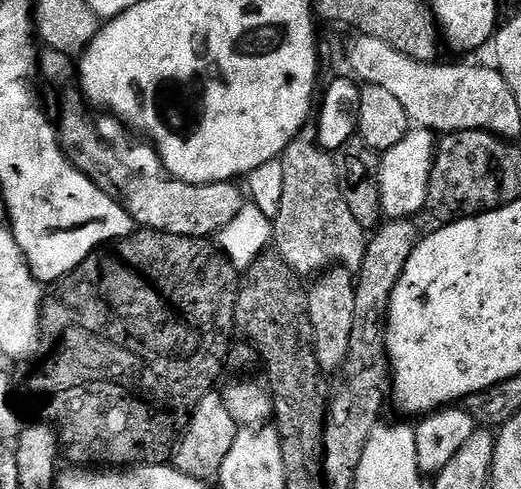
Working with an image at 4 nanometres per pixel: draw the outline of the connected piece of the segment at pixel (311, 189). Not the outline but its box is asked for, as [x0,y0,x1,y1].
[274,126,366,277]

